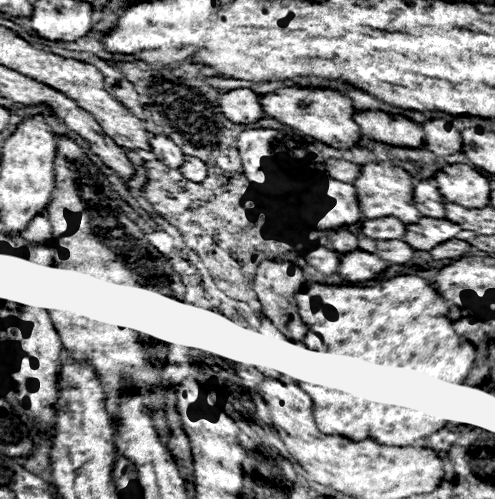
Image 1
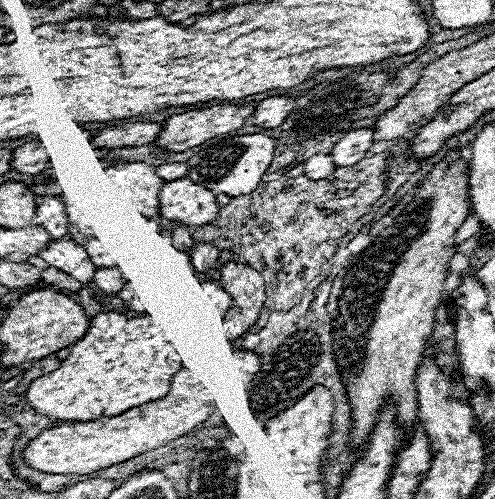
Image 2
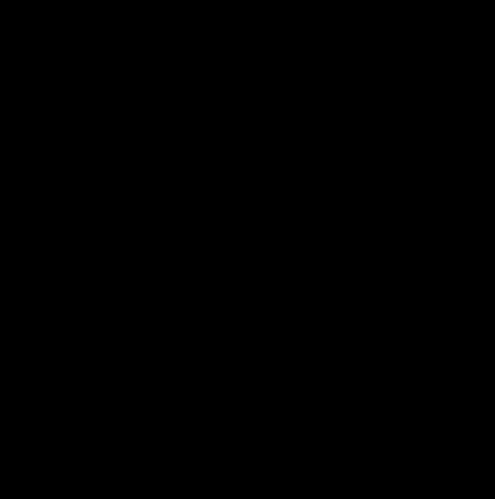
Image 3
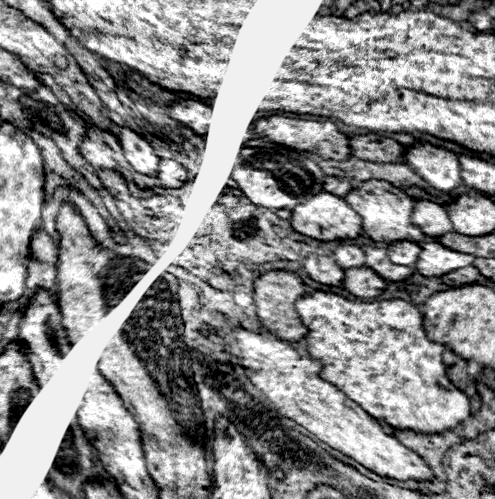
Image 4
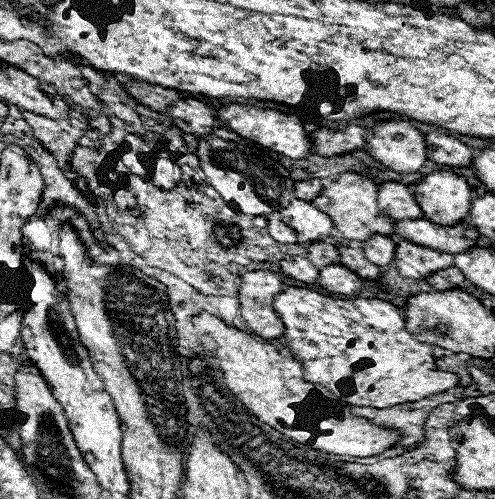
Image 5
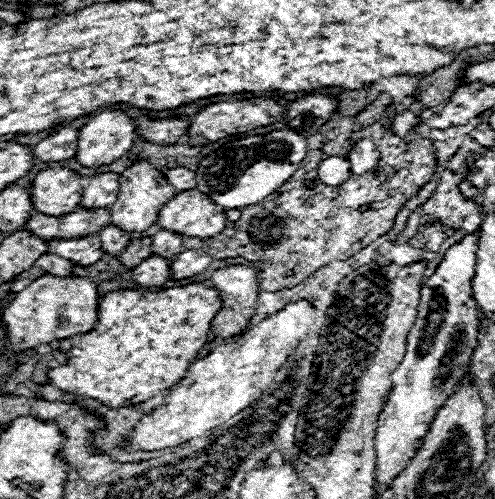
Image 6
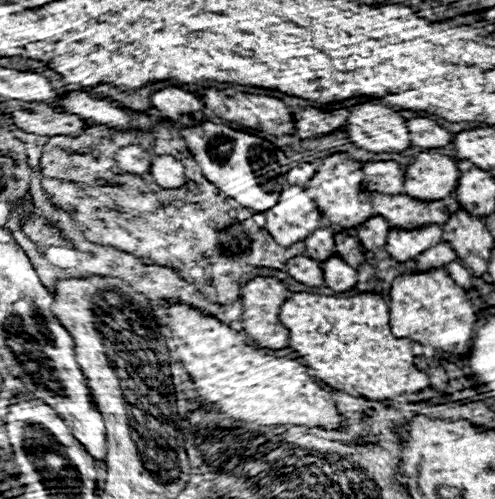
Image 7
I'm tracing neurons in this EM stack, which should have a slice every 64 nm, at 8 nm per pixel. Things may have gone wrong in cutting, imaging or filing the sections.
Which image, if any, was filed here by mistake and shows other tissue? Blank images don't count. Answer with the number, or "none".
none

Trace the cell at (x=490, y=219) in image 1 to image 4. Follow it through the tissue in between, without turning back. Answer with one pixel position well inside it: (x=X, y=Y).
(x=490, y=246)

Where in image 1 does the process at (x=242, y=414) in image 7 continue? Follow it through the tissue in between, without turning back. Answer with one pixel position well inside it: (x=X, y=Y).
(x=384, y=475)

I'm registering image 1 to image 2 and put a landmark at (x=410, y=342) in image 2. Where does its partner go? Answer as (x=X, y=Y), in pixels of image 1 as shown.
(x=100, y=371)

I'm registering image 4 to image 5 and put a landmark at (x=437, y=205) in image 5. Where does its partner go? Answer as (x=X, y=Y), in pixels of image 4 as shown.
(x=463, y=220)

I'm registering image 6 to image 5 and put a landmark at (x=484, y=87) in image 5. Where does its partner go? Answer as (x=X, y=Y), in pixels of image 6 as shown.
(x=13, y=86)

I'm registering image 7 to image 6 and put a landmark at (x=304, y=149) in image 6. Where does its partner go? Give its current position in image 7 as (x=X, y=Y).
(x=201, y=148)

